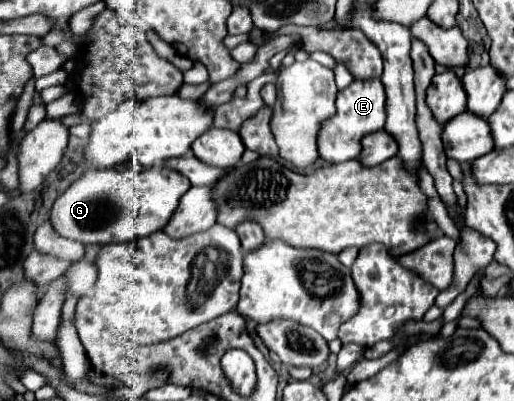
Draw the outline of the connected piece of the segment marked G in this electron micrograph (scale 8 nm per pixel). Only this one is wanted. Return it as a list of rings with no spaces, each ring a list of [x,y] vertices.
[[[131,162],[115,168],[87,170],[55,200],[51,208],[51,224],[61,236],[81,244],[131,242],[165,228],[179,206],[181,196],[189,188],[189,180],[167,166],[143,168]]]

